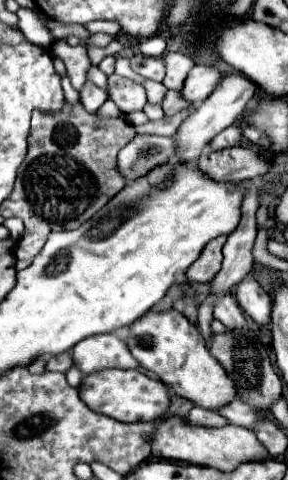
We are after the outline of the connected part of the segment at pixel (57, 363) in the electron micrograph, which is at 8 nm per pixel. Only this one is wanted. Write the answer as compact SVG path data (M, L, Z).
M66 351L66 353L62 353L62 355L54 355L54 357L50 357L50 359L48 359L48 363L46 363L46 369L66 373L72 365L74 365L72 355L70 355L70 351Z

